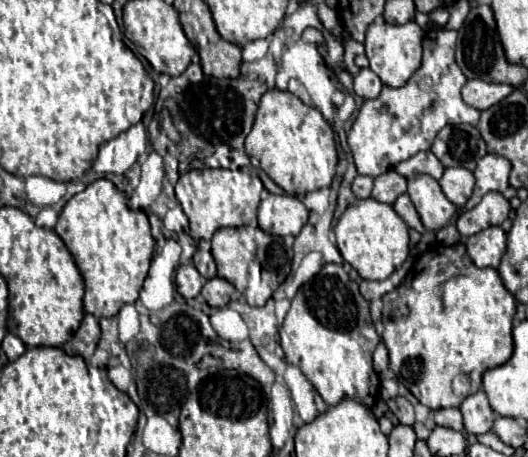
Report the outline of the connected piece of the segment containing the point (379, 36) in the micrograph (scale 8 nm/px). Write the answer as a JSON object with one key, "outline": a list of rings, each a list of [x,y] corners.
{"outline":[[[412,20],[402,26],[394,24],[370,24],[366,32],[366,56],[370,60],[370,70],[388,86],[404,86],[408,78],[420,68],[422,62],[422,38],[424,30]]]}

